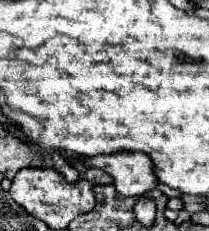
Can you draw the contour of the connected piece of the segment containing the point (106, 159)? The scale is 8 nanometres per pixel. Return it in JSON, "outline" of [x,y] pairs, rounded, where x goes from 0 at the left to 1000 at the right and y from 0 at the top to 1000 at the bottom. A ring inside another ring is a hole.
{"outline":[[[584,649],[545,667],[373,684],[421,727],[478,727],[517,762],[536,762],[545,814],[555,831],[574,831],[574,848],[679,848],[756,797],[746,762],[727,762],[727,701],[708,693],[708,675],[689,675],[689,658]]]}

